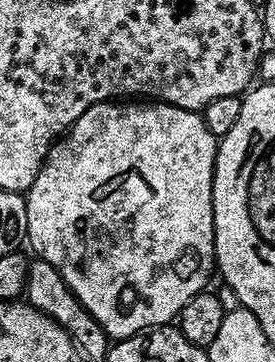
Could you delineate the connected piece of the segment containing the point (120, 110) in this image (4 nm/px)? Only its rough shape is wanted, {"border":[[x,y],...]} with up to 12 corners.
{"border":[[96,103],[28,246],[110,340],[215,275],[204,114]]}

